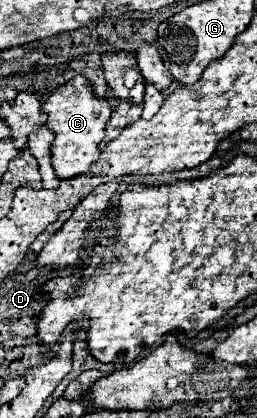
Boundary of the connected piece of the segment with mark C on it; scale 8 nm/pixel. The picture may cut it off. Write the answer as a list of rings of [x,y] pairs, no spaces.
[[[77,74],[67,84],[59,86],[43,104],[43,112],[47,112],[47,126],[55,132],[55,140],[51,146],[51,162],[55,174],[59,178],[69,178],[87,172],[87,168],[99,158],[99,142],[105,138],[105,126],[113,112],[107,98],[99,98],[95,94],[93,84]]]

